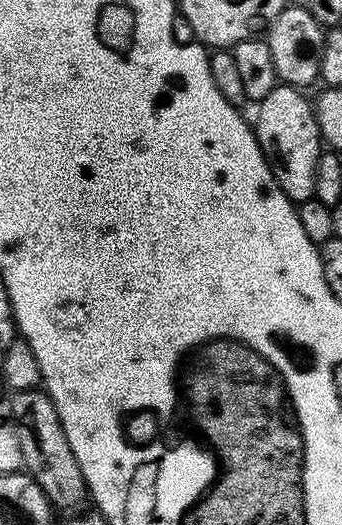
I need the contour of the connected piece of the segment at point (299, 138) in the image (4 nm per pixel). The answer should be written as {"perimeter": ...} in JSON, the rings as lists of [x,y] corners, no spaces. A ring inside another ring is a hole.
{"perimeter":[[[278,83],[277,87],[267,94],[256,105],[257,124],[255,120],[255,131],[257,141],[265,155],[265,161],[269,163],[269,169],[273,171],[273,177],[279,182],[283,194],[294,202],[314,199],[315,190],[315,166],[319,162],[323,151],[321,131],[317,125],[317,113],[311,100],[305,97],[306,93],[299,88],[292,88],[289,84]]]}

